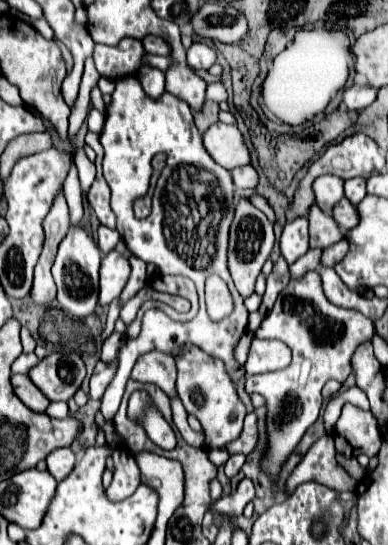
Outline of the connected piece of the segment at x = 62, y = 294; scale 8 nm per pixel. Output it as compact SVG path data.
M71 228L69 234L59 244L57 260L53 264L53 278L57 284L57 302L63 312L75 318L87 318L95 312L99 302L99 294L97 294L99 260L101 260L101 250L97 248L95 240L89 238L83 228Z

